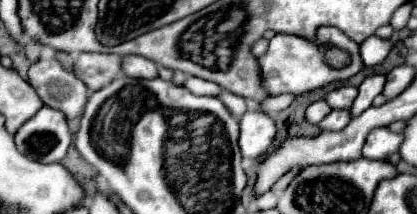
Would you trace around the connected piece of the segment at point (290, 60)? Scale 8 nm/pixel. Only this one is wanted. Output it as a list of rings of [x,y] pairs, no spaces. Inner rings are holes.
[[[333,26],[317,28],[317,34],[315,34],[313,40],[307,40],[307,38],[295,36],[295,34],[277,34],[275,38],[271,38],[269,50],[267,50],[265,56],[259,58],[259,64],[261,64],[265,88],[271,92],[271,96],[277,96],[277,94],[283,94],[283,92],[305,94],[305,92],[311,92],[315,88],[325,86],[329,82],[347,80],[363,68],[363,62],[361,62],[361,56],[359,56],[359,44],[353,42],[349,36],[345,36],[339,28],[333,28]],[[323,46],[333,46],[333,48],[345,50],[349,54],[351,62],[347,66],[343,66],[341,70],[331,68],[325,62]]]

